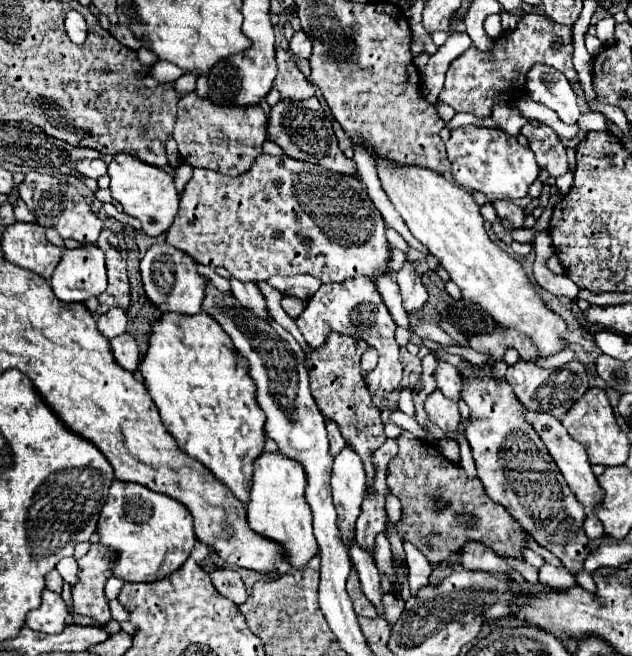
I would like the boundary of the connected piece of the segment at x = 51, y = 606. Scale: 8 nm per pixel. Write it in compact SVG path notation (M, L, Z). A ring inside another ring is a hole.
M43 590L41 606L27 614L27 626L45 634L59 634L67 624L71 624L71 616L61 594Z

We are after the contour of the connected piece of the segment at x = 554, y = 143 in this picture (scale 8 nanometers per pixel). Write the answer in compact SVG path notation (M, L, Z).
M525 124L521 132L529 140L529 148L535 152L537 162L543 170L547 170L553 178L559 178L567 172L565 146L549 126Z

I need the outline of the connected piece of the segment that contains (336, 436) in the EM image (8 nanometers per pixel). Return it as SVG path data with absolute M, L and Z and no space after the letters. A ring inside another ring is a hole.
M327 422L327 432L329 432L329 452L335 458L343 450L345 440L341 438L341 432L337 430L337 424L335 422Z

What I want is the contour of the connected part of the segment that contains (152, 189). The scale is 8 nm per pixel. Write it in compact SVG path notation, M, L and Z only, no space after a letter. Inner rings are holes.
M117 154L107 164L111 178L111 196L123 206L123 212L135 216L143 224L143 232L149 236L161 236L169 230L179 208L179 192L169 174L157 166L149 166L129 154Z

